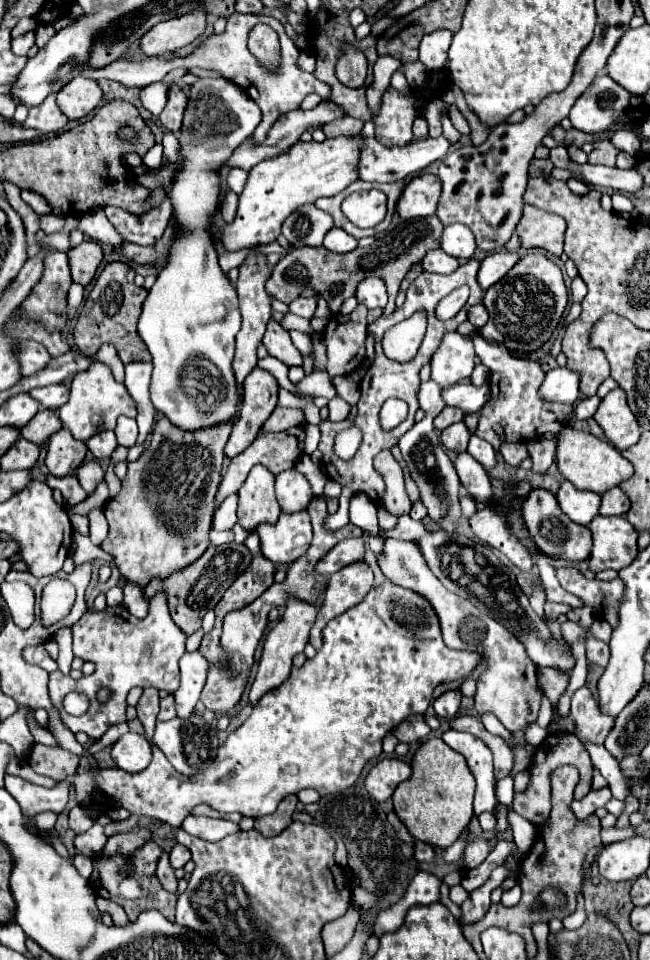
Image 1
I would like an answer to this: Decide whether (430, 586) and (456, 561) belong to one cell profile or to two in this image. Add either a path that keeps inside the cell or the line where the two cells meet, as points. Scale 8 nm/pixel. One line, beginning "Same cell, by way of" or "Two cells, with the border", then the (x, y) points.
Two cells, with the border (400, 540), (417, 542), (431, 572), (441, 581), (441, 584), (453, 594), (457, 594), (457, 596), (472, 602), (483, 612)

